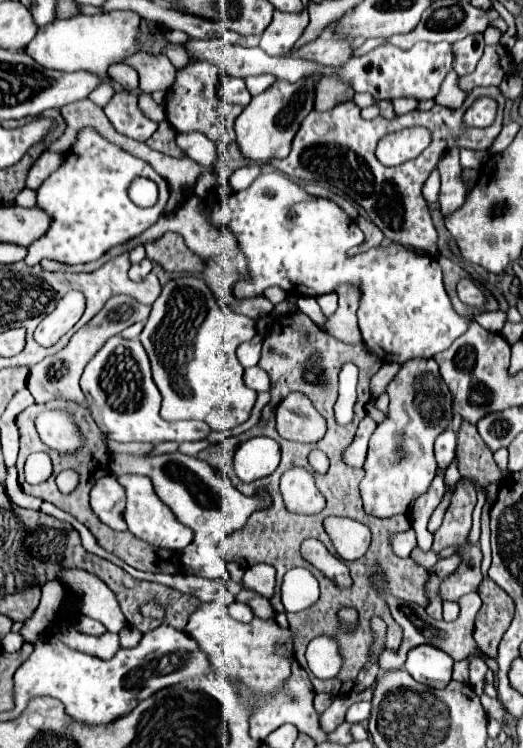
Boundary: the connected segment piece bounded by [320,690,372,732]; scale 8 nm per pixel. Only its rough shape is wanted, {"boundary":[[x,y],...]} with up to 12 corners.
{"boundary":[[372,690],[336,696],[320,714],[320,726],[332,732],[354,702],[370,700]]}

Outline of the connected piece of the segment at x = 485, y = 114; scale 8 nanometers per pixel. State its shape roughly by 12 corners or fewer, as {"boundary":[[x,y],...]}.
{"boundary":[[478,98],[464,126],[486,128],[494,122],[496,100]]}

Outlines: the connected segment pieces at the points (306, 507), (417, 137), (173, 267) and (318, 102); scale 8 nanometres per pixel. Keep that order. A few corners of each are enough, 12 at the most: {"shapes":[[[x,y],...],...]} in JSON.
{"shapes":[[[294,466],[280,490],[292,512],[318,514],[326,506],[314,472]],[[426,128],[386,134],[376,156],[386,166],[416,158],[431,142]],[[172,232],[146,244],[170,272],[200,272],[204,262]],[[334,76],[316,84],[314,110],[324,112],[350,100],[354,90]]]}

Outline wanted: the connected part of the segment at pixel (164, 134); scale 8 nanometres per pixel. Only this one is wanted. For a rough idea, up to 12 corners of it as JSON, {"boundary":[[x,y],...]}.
{"boundary":[[158,124],[146,140],[152,150],[184,156],[174,142],[172,124]]}

